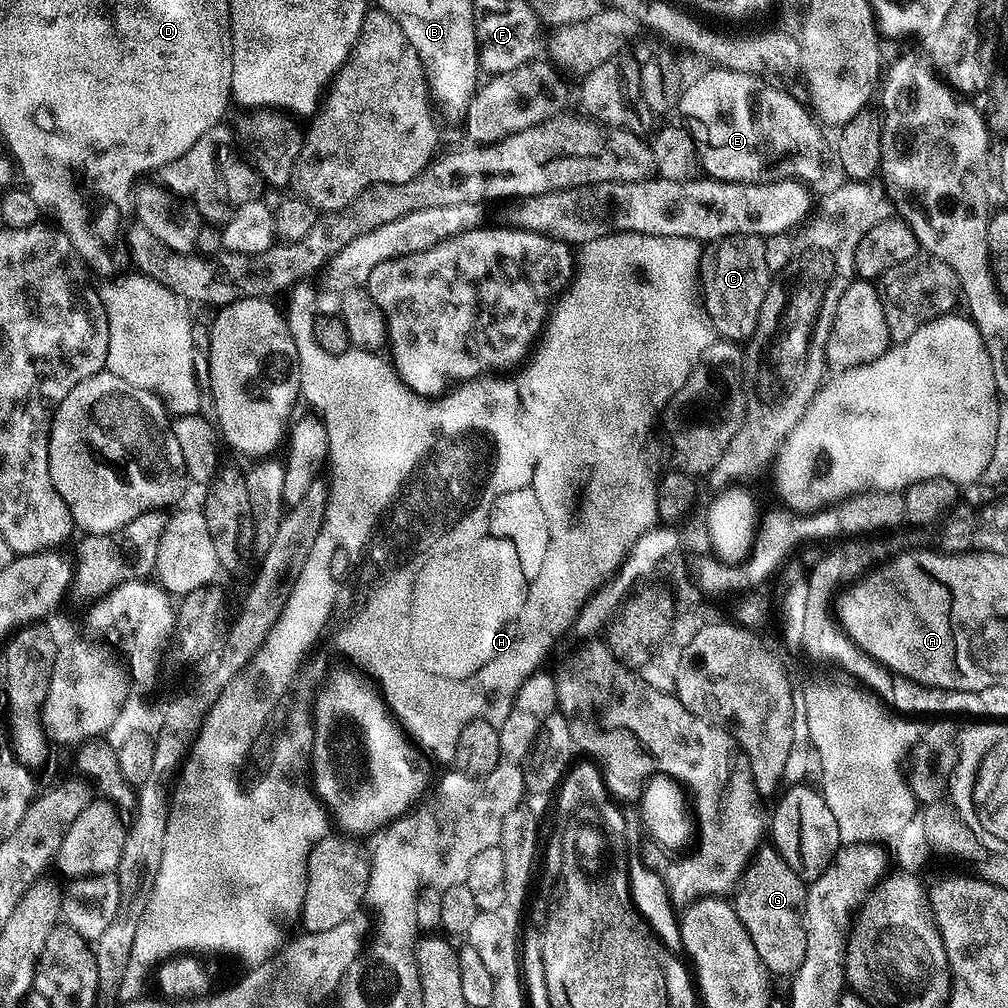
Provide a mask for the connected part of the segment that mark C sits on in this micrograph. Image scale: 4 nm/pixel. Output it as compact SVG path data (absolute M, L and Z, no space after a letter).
M727 236L703 249L700 257L700 291L706 314L717 337L744 342L754 334L766 290L774 273L766 266L766 246L758 236Z

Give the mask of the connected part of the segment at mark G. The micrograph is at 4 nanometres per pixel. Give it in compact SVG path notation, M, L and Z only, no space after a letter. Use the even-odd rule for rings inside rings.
M772 846L759 849L754 863L735 893L737 896L736 900L734 899L734 907L738 918L742 926L746 926L746 934L750 934L754 950L758 950L758 958L773 977L795 976L802 966L802 960L806 958L808 931L804 925L804 907L807 893L808 884L798 878L798 874L790 870L790 866L786 866L784 859Z

